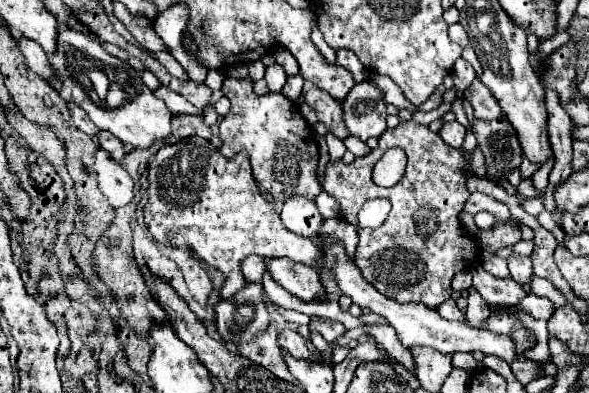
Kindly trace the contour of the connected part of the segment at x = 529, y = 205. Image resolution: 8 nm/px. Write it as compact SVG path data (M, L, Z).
M516 191L515 193L515 196L519 199L519 202L520 202L520 206L530 215L532 216L535 216L537 217L542 211L544 211L544 205L542 203L542 199L539 198L539 197L535 197L535 198L532 198L532 199L524 199L524 200L521 200L519 197L518 197L518 193Z

